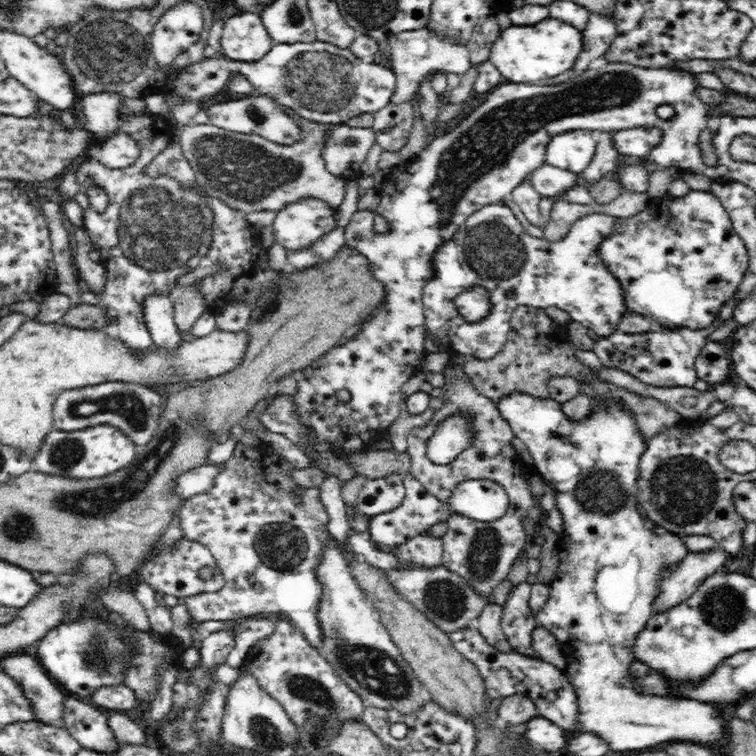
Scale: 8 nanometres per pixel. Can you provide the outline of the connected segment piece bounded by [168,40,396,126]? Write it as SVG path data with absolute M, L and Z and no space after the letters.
M316 41L310 44L274 44L270 48L270 52L257 60L256 62L232 62L232 60L218 59L218 62L208 61L200 64L190 64L188 67L184 67L182 72L178 72L178 76L174 78L174 92L168 94L168 100L172 104L172 94L176 96L182 96L182 98L188 98L188 102L198 102L202 100L202 96L208 96L208 92L204 90L204 86L208 88L214 86L214 88L222 88L226 86L226 82L232 78L232 76L238 76L239 74L246 75L246 78L250 79L256 92L260 94L266 94L268 97L274 98L282 106L287 109L292 109L293 114L298 115L304 120L310 122L318 122L321 124L328 124L329 126L336 126L338 123L344 123L348 118L362 114L363 112L376 112L384 106L389 104L389 98L392 96L392 91L395 87L395 74L390 68L374 63L374 60L365 60L360 57L356 57L350 48L340 48L336 45L324 42Z

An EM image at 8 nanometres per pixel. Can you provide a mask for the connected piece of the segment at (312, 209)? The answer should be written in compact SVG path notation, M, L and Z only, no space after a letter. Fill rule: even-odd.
M304 198L296 203L289 204L284 210L278 211L271 228L276 241L286 250L310 249L315 242L320 241L324 234L336 229L333 214L334 208L330 208L328 203L322 199Z

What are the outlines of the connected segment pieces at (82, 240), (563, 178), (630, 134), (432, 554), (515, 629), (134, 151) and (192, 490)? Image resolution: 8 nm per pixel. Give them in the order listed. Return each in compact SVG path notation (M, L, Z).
M76 228L72 238L76 240L75 264L78 277L86 282L88 289L99 293L104 286L106 271L104 265L92 262L90 252L92 251L92 240L88 232L83 228Z
M545 165L534 170L528 177L531 180L532 187L542 197L558 197L568 188L576 186L578 176L572 172L556 168L551 165Z
M634 128L619 130L614 133L614 145L621 155L630 155L645 159L661 138L659 128Z
M425 533L408 540L404 546L394 546L390 553L394 553L402 563L414 562L432 568L442 563L442 551L441 540Z
M526 581L512 584L503 605L501 627L508 637L509 645L516 649L518 654L538 659L538 653L531 640L531 630L538 622L527 605L530 593L531 588Z
M118 136L106 140L101 146L92 145L88 147L78 158L80 159L78 161L81 163L86 156L92 156L100 160L106 167L121 169L133 166L140 154L138 141L129 137Z
M219 462L200 465L192 469L184 479L176 484L175 494L186 502L189 498L210 491L213 488L213 480L216 479L220 470Z

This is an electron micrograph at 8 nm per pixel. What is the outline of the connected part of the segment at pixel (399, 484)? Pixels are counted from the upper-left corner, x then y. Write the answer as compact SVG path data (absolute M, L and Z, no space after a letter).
M390 475L379 479L366 479L361 486L353 510L369 518L396 508L404 498L403 477Z

